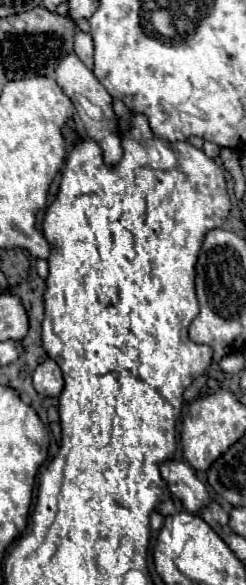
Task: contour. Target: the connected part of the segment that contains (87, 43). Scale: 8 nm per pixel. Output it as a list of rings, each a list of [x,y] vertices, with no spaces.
[[[76,30],[76,36],[74,36],[74,52],[76,56],[88,66],[92,68],[92,54],[94,54],[94,40],[88,32],[82,32],[82,30]]]

